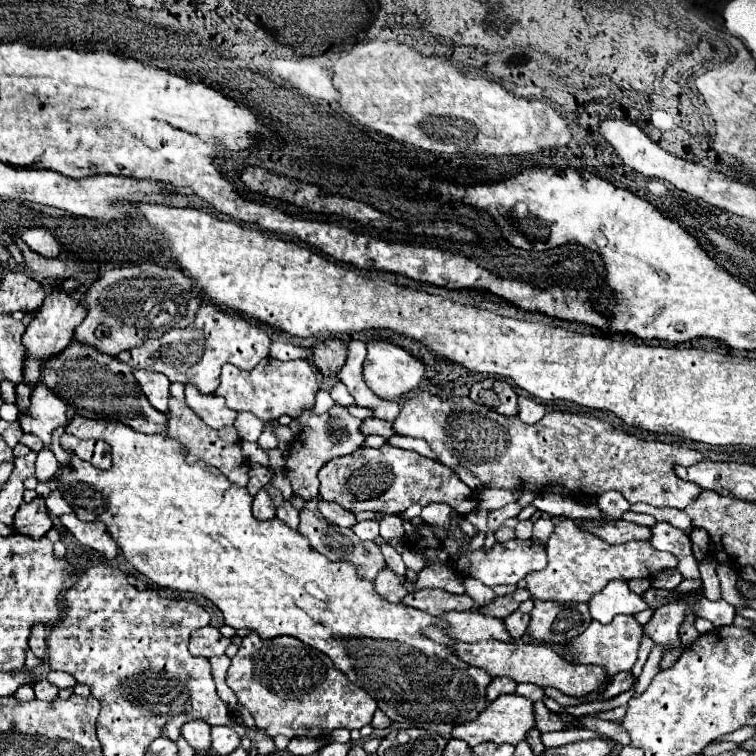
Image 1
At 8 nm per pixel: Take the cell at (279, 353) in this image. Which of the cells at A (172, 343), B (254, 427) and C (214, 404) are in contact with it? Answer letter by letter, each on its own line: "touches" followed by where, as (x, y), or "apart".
A: touches (269, 348)
B: apart
C: apart

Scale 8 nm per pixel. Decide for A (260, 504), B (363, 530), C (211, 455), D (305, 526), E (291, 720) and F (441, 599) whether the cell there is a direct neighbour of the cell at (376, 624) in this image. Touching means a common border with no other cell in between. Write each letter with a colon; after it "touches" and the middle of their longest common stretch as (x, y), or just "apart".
A: touches (254, 516)
B: apart
C: touches (204, 462)
D: touches (333, 560)
E: touches (334, 665)
F: touches (419, 610)

